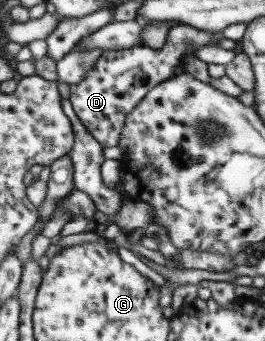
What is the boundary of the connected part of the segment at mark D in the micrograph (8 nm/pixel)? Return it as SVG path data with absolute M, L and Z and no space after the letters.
M186 24L170 28L165 45L159 49L135 46L121 51L103 51L98 62L78 86L70 86L69 101L75 115L88 132L105 148L118 146L122 127L127 116L144 99L145 95L156 85L171 79L178 72L183 72L179 63L188 54L195 57L195 49L204 45L218 46L216 40L223 37L224 31L218 34L202 31Z

